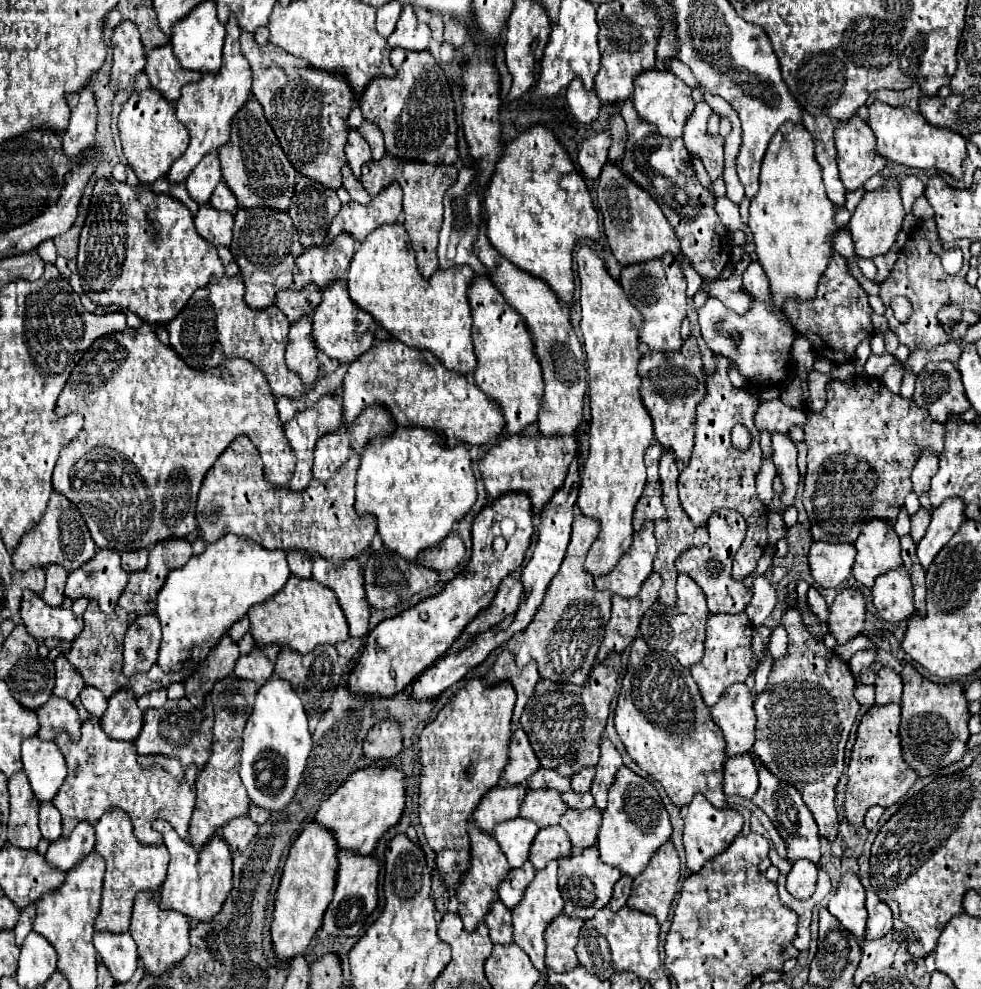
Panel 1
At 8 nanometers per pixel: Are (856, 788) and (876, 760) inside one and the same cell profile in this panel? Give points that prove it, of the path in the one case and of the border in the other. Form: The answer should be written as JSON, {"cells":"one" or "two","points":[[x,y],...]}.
{"cells":"one","points":[[876,780]]}

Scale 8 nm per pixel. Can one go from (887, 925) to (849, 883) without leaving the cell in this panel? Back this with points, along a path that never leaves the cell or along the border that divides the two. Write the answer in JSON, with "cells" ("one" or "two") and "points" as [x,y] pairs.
{"cells":"two","points":[[864,938],[868,921],[868,911],[866,908],[866,891]]}

